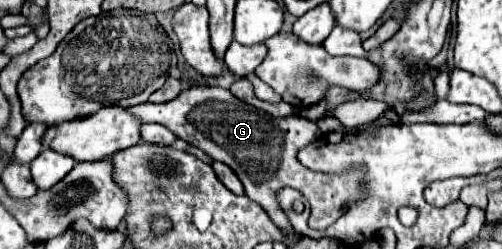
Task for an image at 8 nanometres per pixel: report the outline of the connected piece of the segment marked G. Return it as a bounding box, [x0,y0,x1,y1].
[128,86,360,232]

